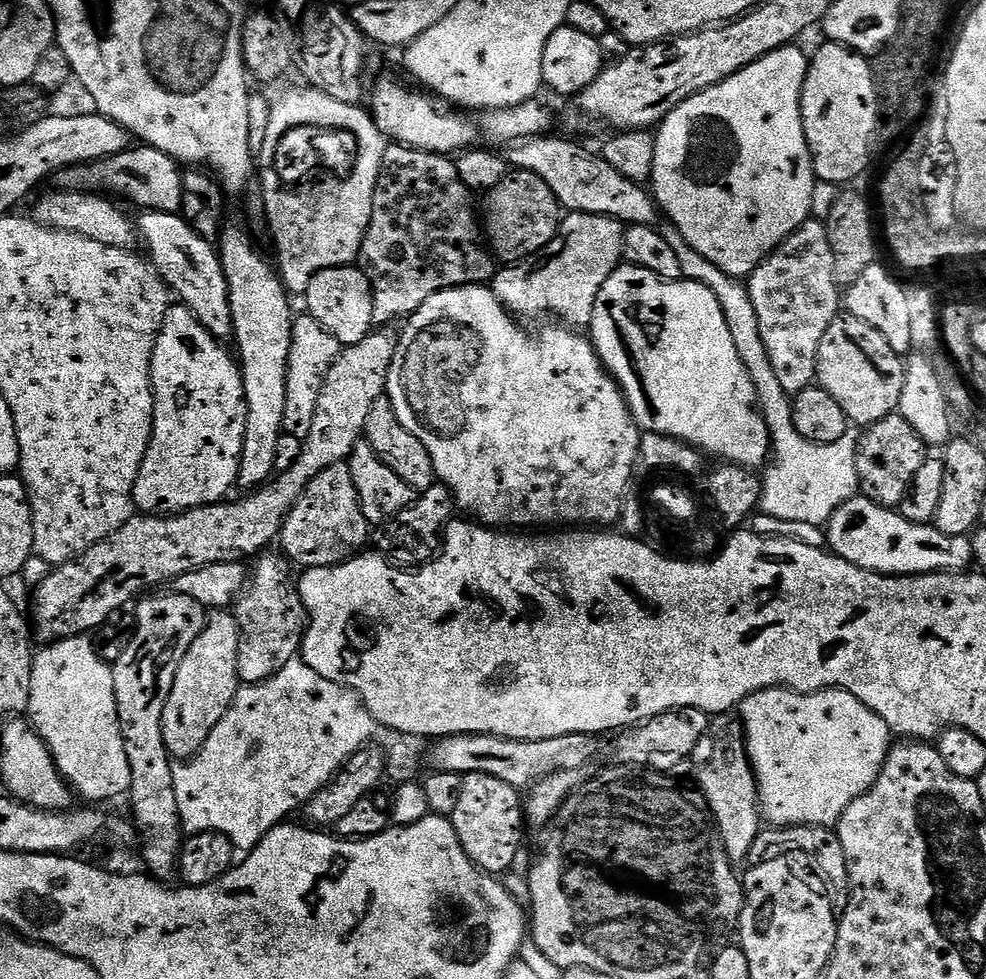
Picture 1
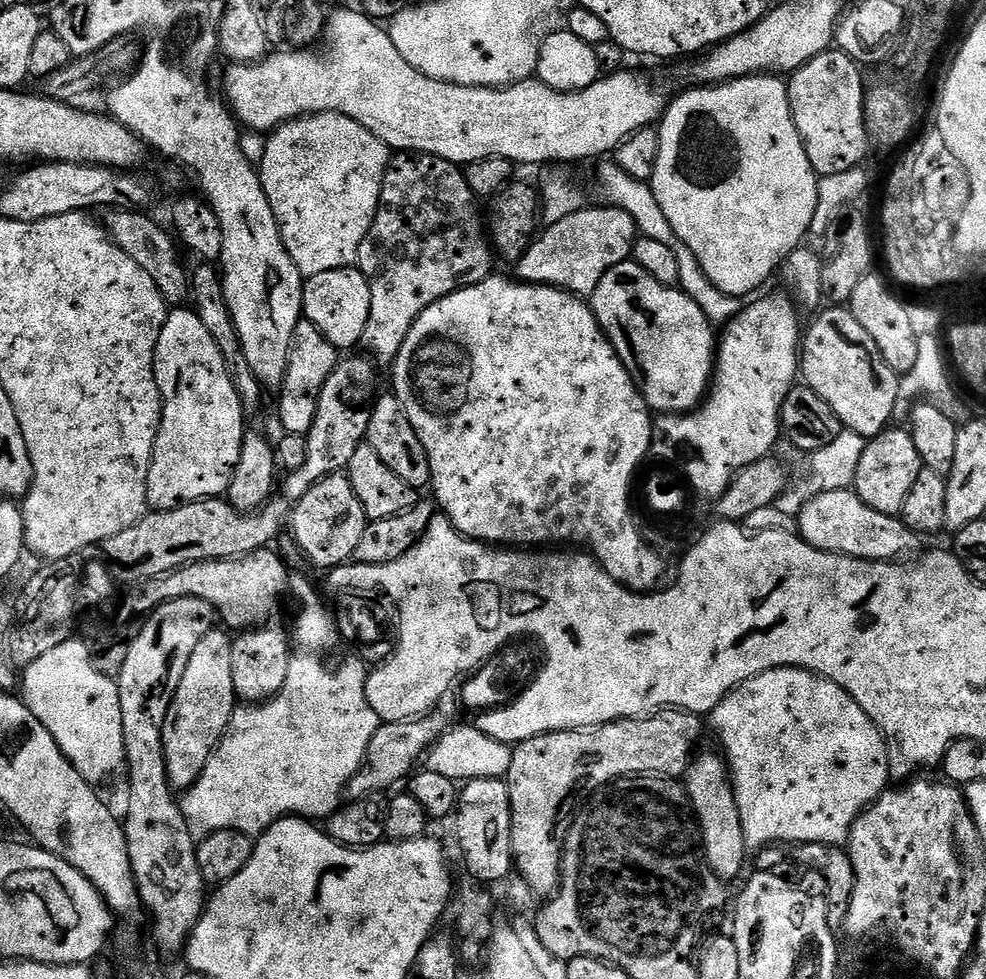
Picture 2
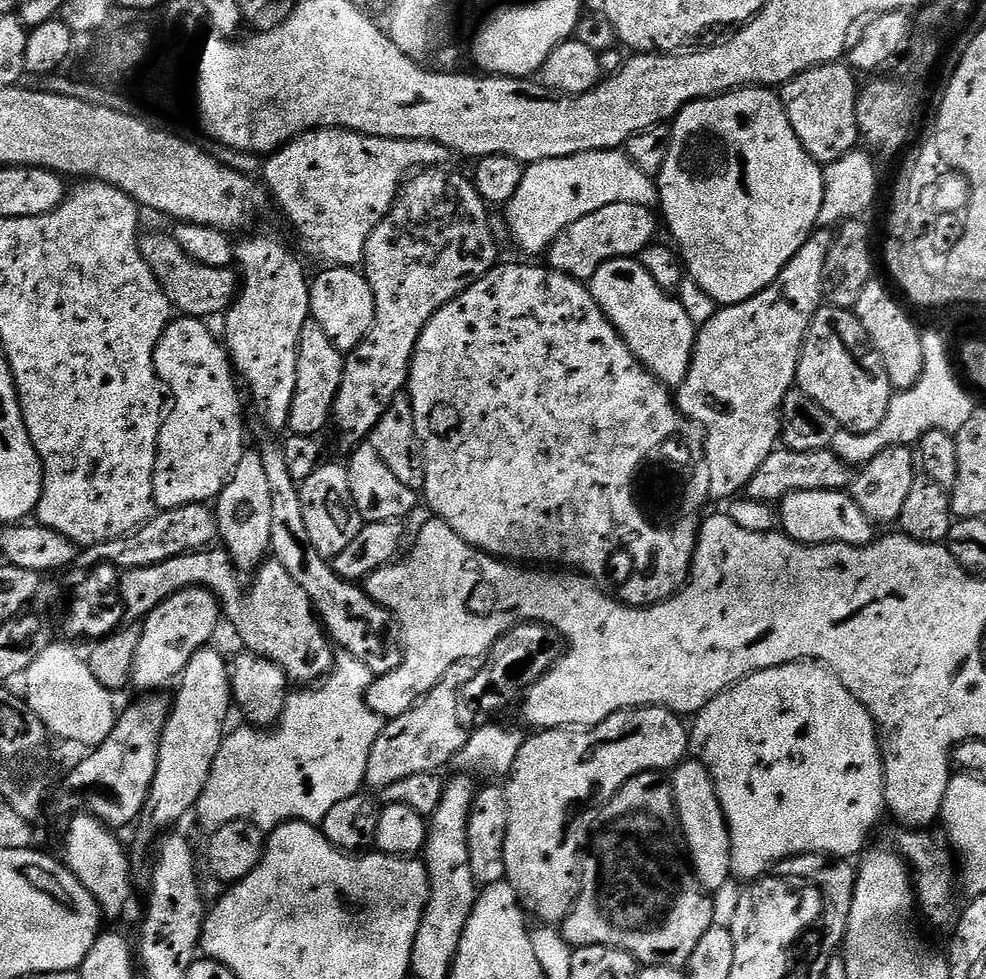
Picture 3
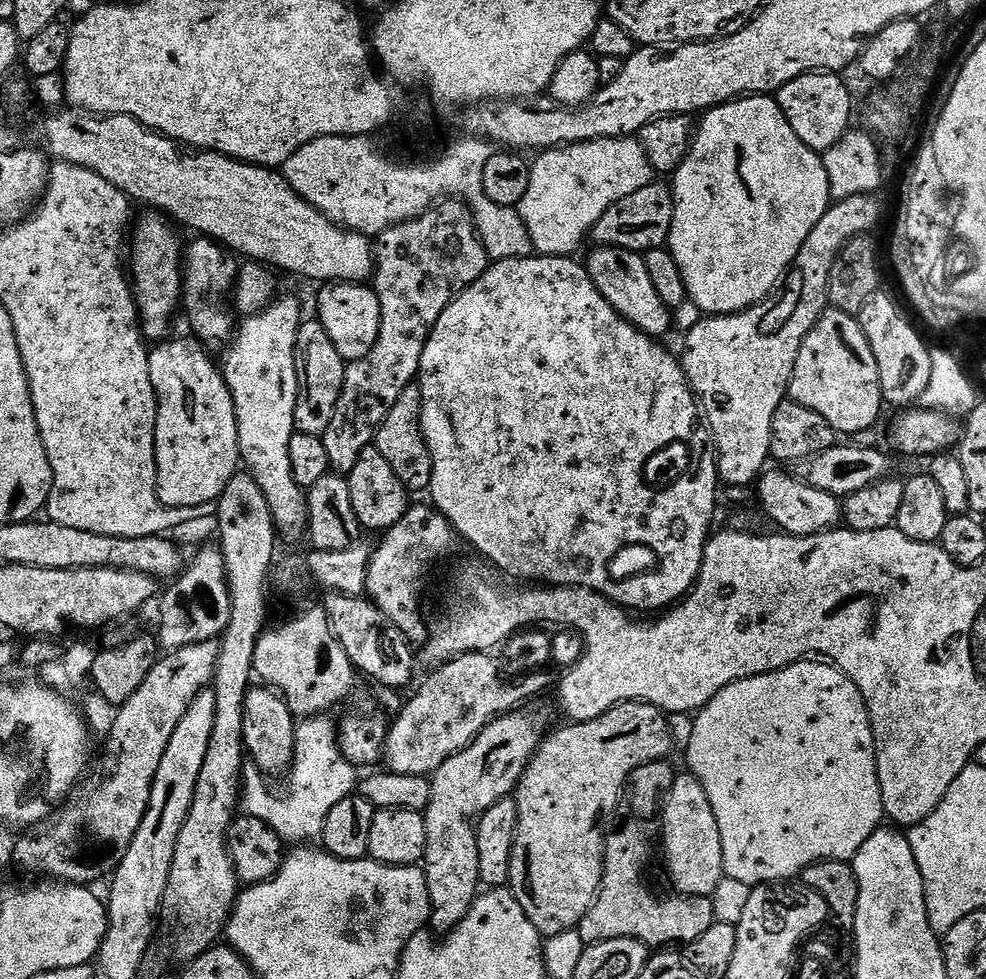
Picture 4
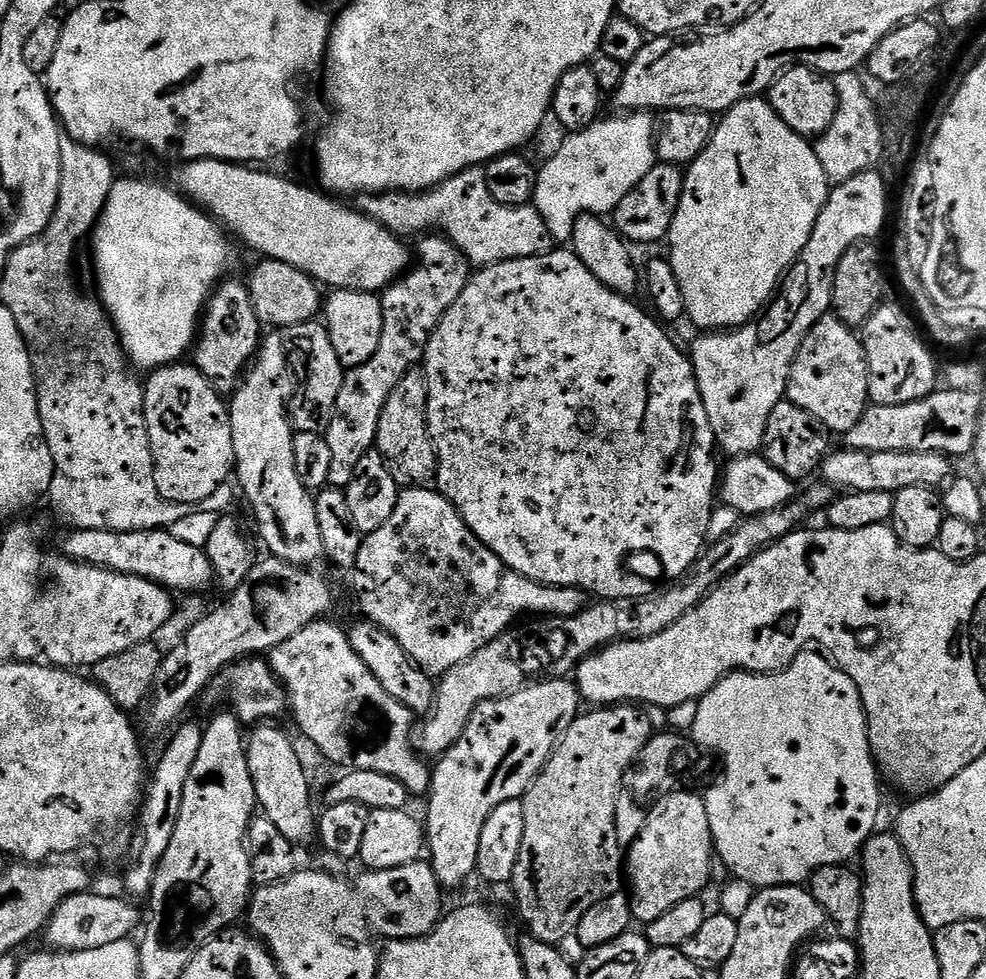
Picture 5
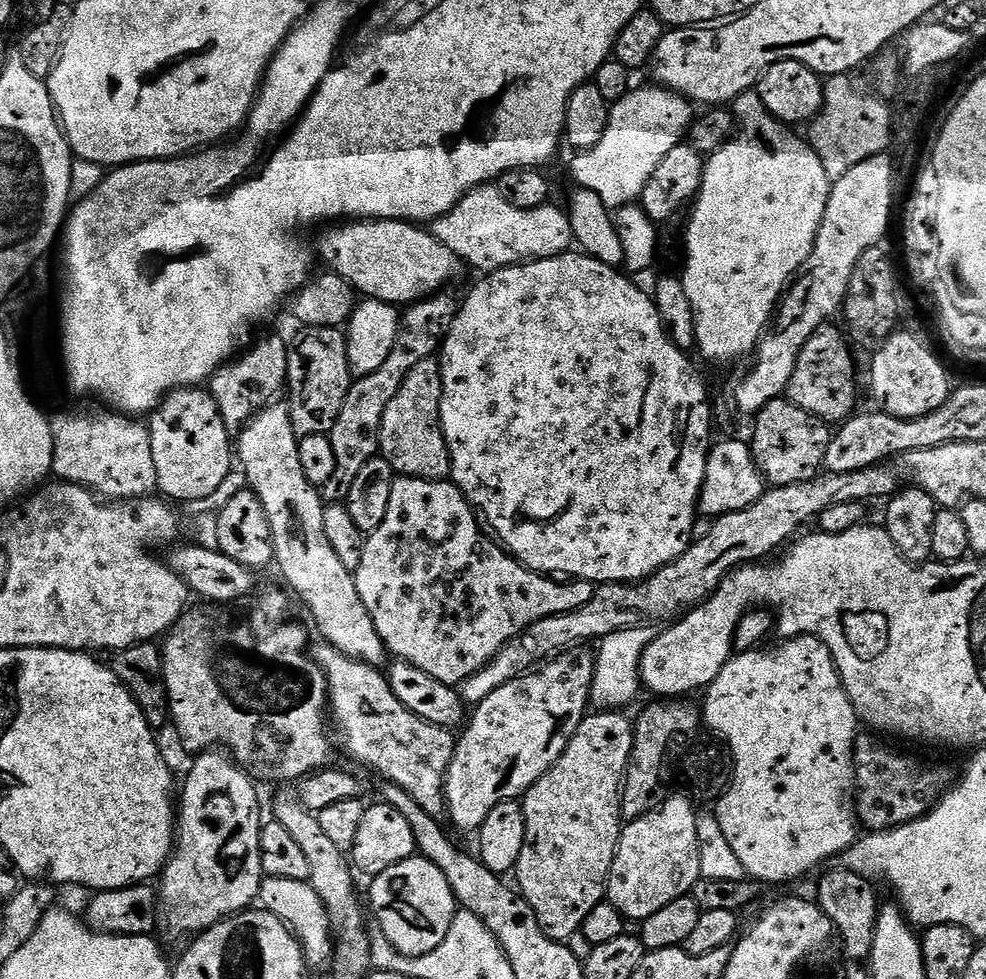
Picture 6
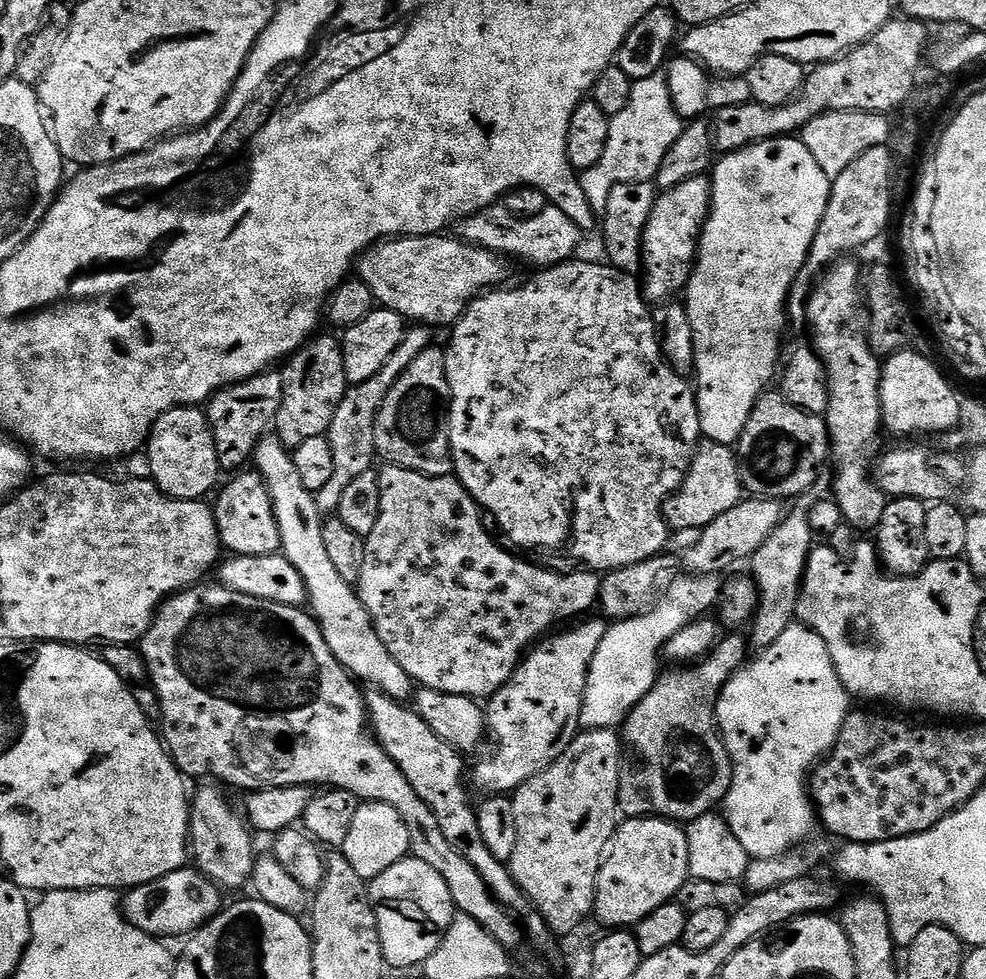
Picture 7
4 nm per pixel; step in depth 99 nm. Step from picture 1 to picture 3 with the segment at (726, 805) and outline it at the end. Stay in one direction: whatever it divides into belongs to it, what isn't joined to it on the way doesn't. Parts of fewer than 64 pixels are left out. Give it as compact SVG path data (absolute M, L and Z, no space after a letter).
M686 758L678 767L671 769L670 783L676 803L676 819L682 829L690 867L705 892L713 894L726 881L733 879L728 823L724 820L716 787L704 763L695 758Z

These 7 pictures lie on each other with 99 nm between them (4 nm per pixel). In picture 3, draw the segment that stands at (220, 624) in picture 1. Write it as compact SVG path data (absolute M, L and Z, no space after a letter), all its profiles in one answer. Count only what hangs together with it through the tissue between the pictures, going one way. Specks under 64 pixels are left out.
M212 646L198 649L184 673L178 677L180 689L174 695L172 711L162 730L154 782L138 821L140 840L144 844L151 845L157 837L176 826L187 812L189 815L195 809L206 786L206 778L210 778L214 758L218 758L218 750L226 735L224 723L234 705L229 661L214 649Z

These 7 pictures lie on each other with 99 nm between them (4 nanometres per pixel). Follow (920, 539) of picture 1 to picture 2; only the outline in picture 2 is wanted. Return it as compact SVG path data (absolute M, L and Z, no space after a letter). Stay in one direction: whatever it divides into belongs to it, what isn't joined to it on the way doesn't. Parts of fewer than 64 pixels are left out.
M848 488L823 492L808 500L798 517L798 534L818 550L853 556L859 560L899 560L915 553L918 543L916 533L910 531L899 516L870 510L870 506L866 506L866 502L862 502L862 498Z

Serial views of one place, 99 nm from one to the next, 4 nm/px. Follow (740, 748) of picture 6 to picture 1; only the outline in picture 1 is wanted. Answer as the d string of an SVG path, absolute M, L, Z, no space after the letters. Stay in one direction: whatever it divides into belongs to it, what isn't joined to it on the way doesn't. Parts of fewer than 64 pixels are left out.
M767 688L738 705L738 719L760 787L760 815L769 825L782 828L793 824L832 828L839 824L846 806L874 786L894 740L874 710L840 688L823 692Z

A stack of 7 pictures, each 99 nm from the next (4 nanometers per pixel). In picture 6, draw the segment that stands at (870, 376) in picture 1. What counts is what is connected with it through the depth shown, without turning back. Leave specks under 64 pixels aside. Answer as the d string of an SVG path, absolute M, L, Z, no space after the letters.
M825 326L814 334L810 334L810 342L806 342L806 346L802 346L802 354L798 354L794 374L790 374L786 398L794 406L814 414L814 418L824 421L825 424L840 426L858 408L856 407L856 360L852 357L853 349L850 347L845 333L839 327L836 327L837 329L832 327Z

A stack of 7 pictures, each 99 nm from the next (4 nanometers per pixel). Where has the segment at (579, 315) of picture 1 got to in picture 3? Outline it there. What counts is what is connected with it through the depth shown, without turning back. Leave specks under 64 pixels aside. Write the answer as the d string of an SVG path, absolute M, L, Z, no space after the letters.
M630 202L602 206L602 210L594 210L594 214L578 218L578 222L566 228L550 245L546 253L547 267L565 272L576 280L591 281L592 276L598 274L598 266L611 260L639 257L642 249L657 239L656 220L658 224L657 213L646 206Z

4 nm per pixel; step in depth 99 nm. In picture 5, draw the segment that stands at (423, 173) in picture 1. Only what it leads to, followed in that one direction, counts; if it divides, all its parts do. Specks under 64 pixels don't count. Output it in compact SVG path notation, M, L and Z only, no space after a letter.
M428 234L420 242L414 248L414 266L384 289L380 296L382 342L378 342L378 354L374 354L370 362L345 371L342 390L338 390L334 422L330 422L323 432L326 442L330 442L328 482L333 488L348 488L358 462L375 449L378 418L382 418L382 410L386 410L386 402L390 394L394 394L394 386L398 386L400 379L423 361L426 346L434 330L438 330L438 322L442 322L446 310L458 302L458 294L462 294L468 285L469 262L452 240L443 234Z

